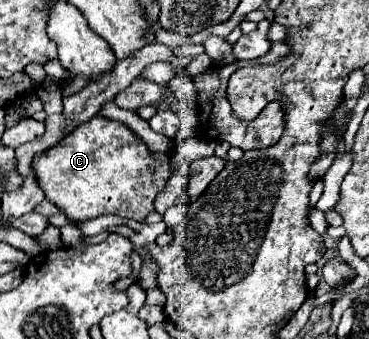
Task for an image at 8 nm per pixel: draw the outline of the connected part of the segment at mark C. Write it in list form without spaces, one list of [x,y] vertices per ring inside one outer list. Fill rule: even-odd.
[[[95,115],[91,121],[79,125],[79,129],[71,131],[63,143],[47,149],[45,153],[35,155],[33,173],[37,177],[39,187],[45,197],[55,203],[69,219],[73,221],[89,221],[99,215],[111,213],[135,221],[143,221],[153,211],[153,201],[157,193],[165,187],[171,177],[171,157],[167,155],[151,155],[145,143],[123,123]]]

